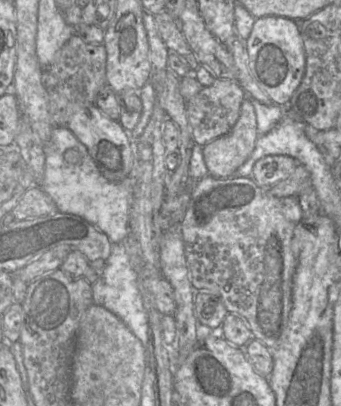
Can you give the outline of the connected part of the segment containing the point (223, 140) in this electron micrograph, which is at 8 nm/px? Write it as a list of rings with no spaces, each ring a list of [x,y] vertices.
[[[245,98],[231,130],[202,146],[209,175],[231,177],[252,153],[258,136],[255,110],[250,98]]]

